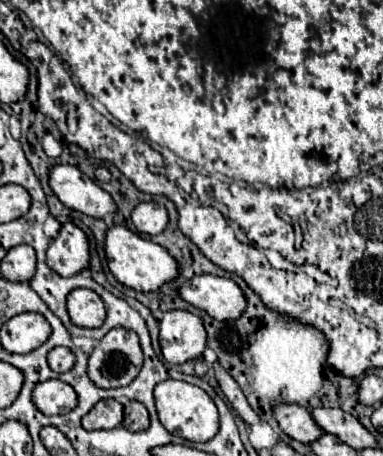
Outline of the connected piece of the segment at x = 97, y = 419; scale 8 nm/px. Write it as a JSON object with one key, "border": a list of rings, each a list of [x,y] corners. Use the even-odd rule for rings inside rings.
{"border":[[[100,400],[84,418],[82,428],[86,430],[110,430],[124,420],[124,406],[116,400]]]}

